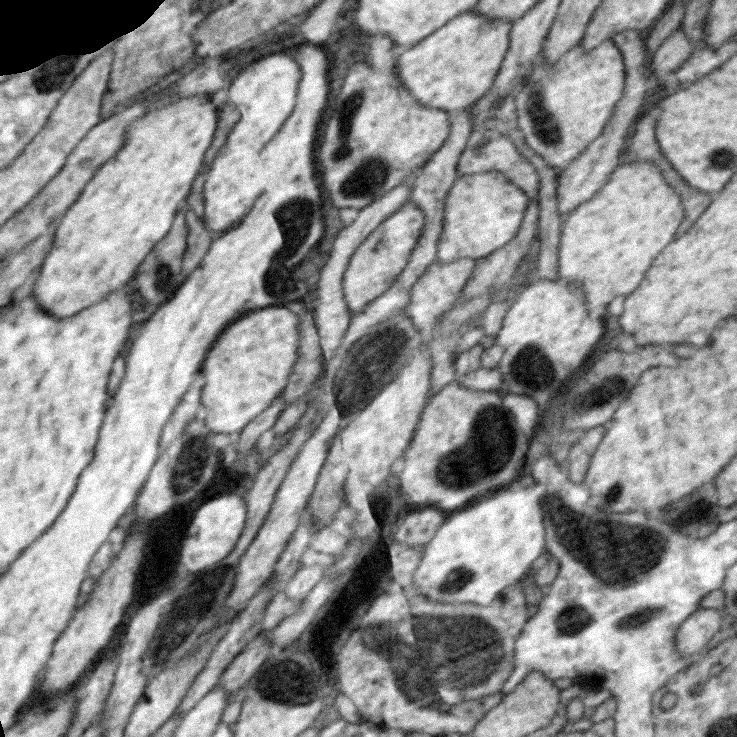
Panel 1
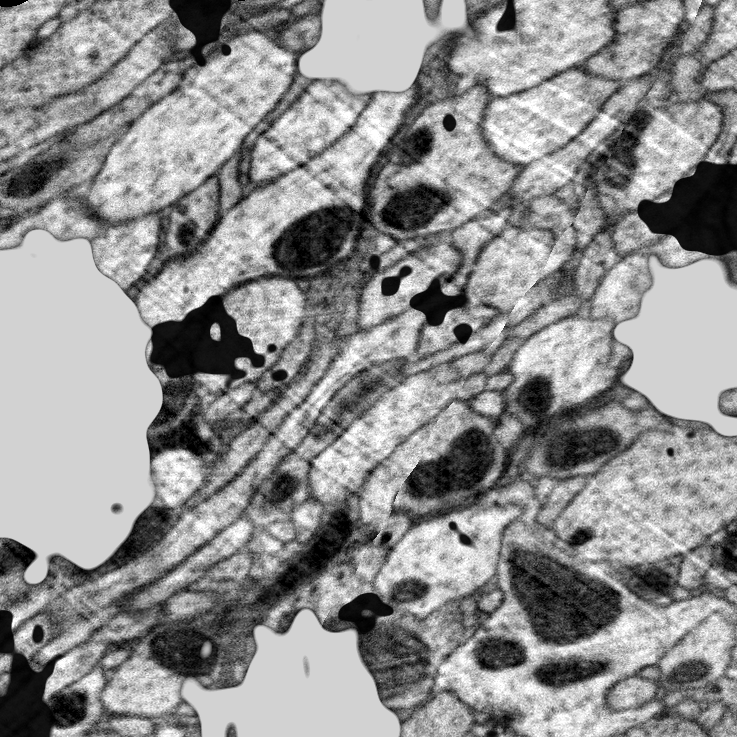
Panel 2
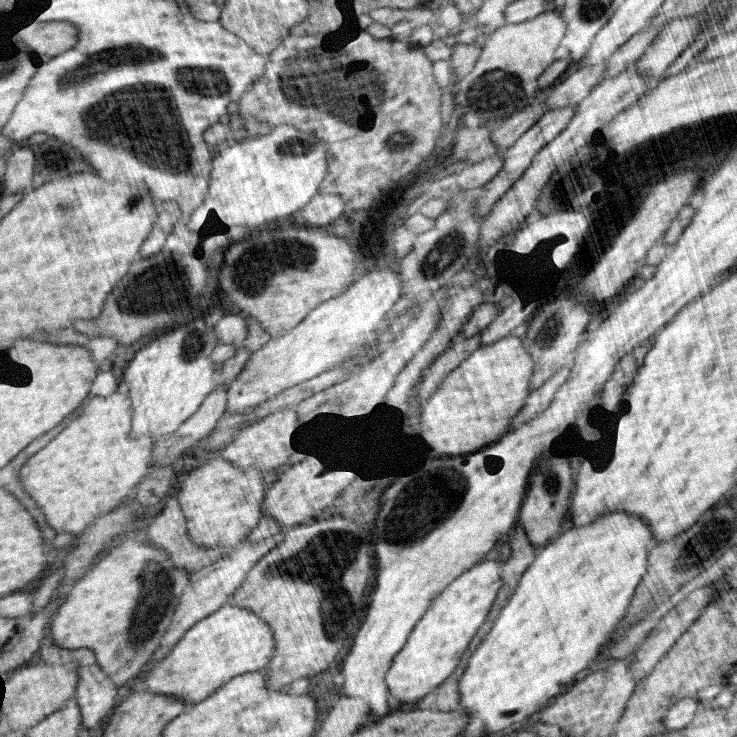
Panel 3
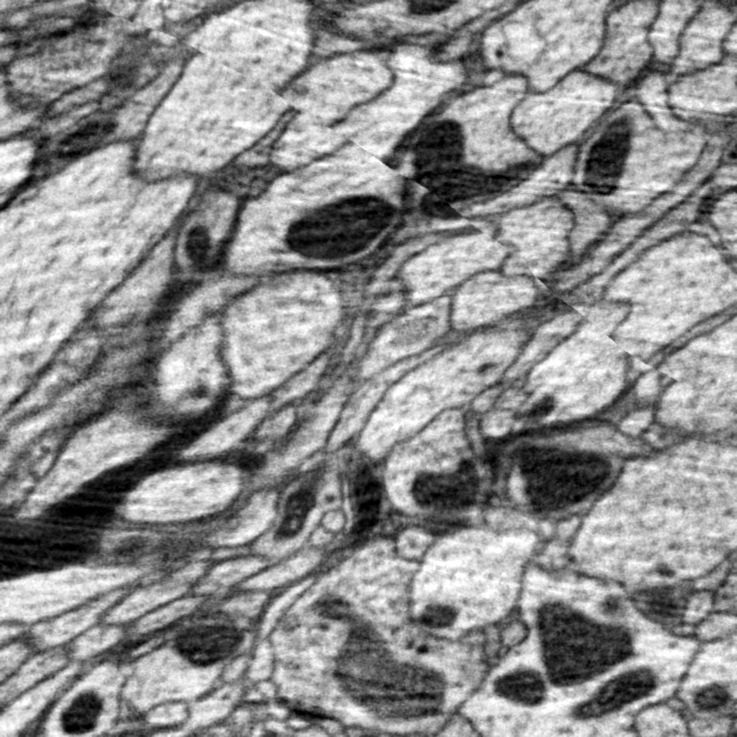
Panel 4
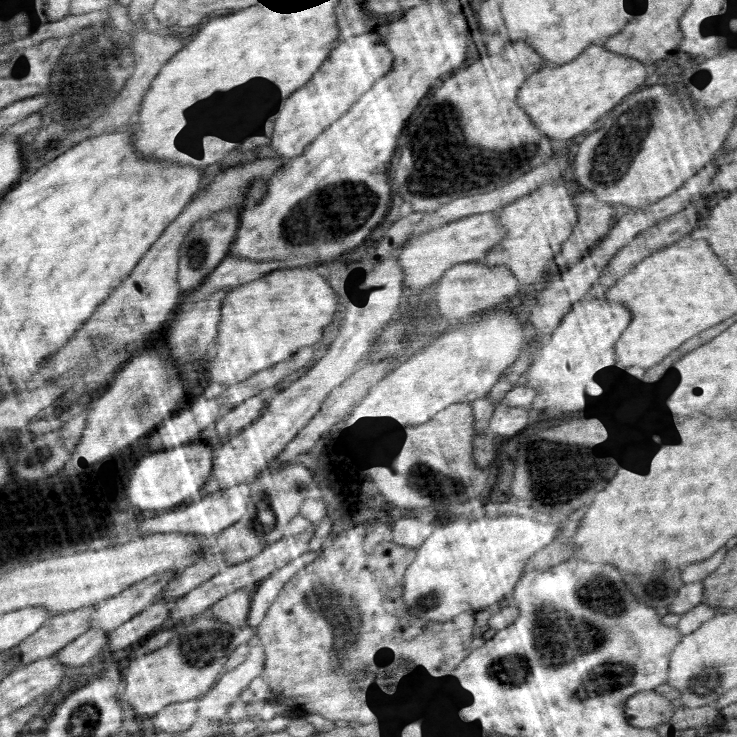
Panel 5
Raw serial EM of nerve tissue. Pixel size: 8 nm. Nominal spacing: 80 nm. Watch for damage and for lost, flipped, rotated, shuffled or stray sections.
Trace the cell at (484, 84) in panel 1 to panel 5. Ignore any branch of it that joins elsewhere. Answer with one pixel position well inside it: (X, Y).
(562, 101)

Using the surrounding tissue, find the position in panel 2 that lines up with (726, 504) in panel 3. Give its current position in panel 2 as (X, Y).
(15, 207)

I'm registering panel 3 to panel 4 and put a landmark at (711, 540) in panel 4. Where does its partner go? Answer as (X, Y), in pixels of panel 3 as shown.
(10, 244)

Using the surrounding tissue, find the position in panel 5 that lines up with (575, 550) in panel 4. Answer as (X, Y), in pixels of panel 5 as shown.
(572, 541)

